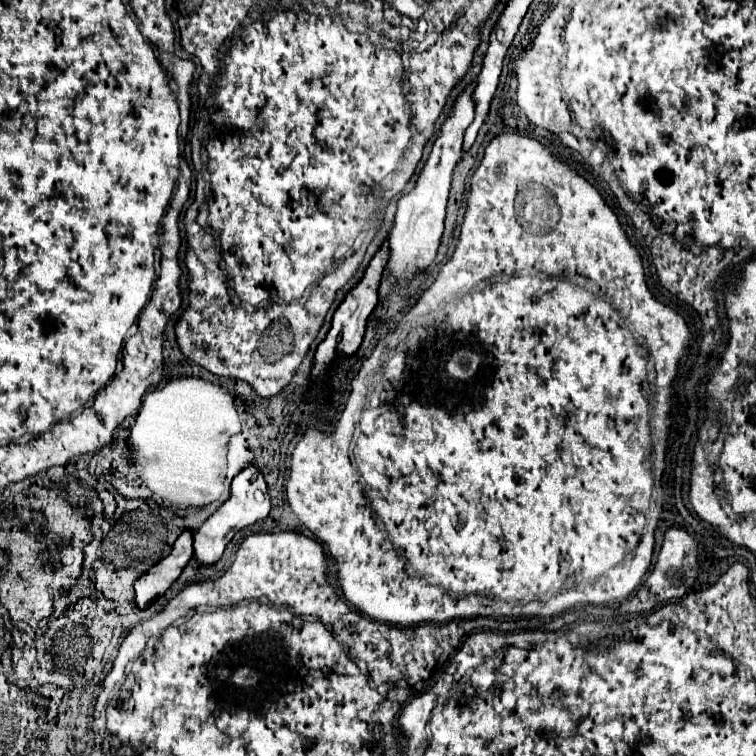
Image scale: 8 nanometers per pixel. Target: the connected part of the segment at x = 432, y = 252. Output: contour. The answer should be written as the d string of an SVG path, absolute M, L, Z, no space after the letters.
M476 80L470 82L470 86L456 98L448 118L442 122L440 134L432 144L430 156L414 188L398 200L394 228L390 230L390 260L386 264L386 272L390 272L394 280L398 282L410 280L416 272L424 270L438 252L440 238L444 232L444 216L446 216L446 202L448 202L448 192L450 192L450 180L452 180L454 168L460 164L464 156L464 150L462 150L464 132L474 122L474 98L472 98L474 86L476 86Z

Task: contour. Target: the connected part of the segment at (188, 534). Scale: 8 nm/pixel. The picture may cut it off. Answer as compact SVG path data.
M186 528L176 540L170 556L160 560L150 572L138 578L138 582L134 584L138 608L148 608L158 596L162 596L178 580L178 576L194 556L192 540L194 540L194 530Z

